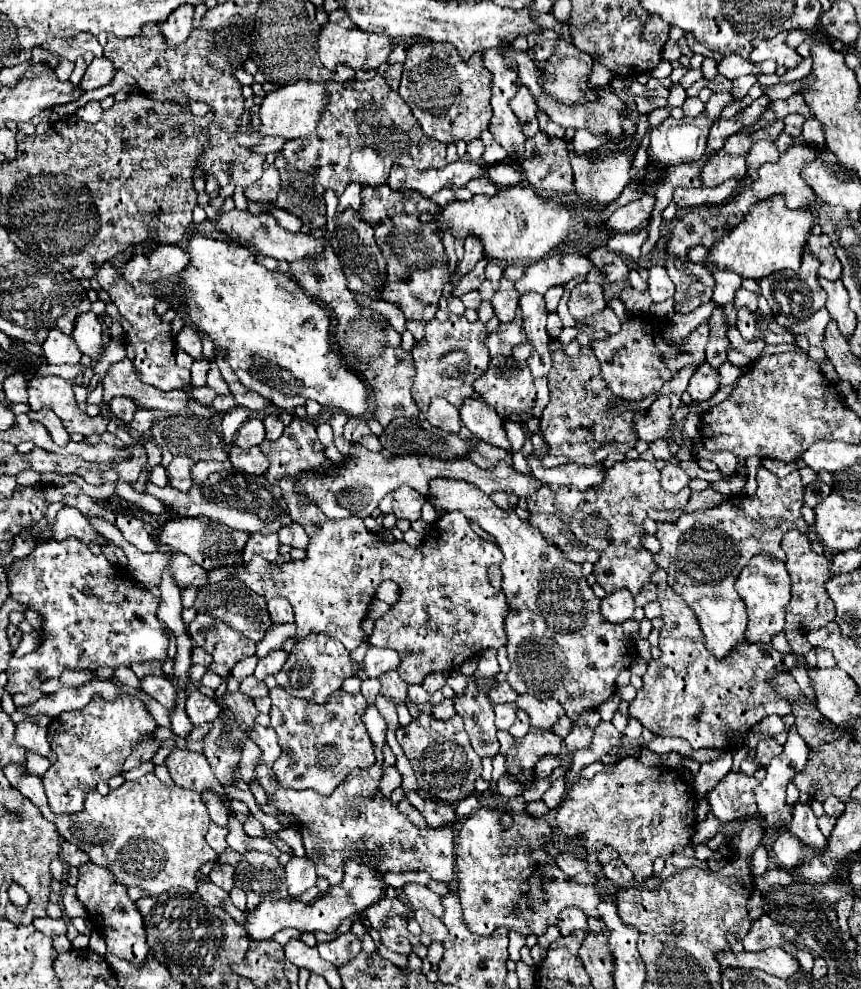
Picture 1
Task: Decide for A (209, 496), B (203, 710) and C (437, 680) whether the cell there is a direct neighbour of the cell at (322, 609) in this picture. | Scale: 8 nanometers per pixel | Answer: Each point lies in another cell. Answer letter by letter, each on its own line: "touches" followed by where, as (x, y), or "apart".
A: touches (282, 495)
B: apart
C: touches (433, 672)

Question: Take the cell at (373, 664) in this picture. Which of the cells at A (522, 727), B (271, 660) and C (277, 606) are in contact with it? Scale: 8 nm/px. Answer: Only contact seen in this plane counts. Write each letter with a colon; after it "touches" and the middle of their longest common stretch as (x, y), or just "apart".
A: apart
B: apart
C: apart

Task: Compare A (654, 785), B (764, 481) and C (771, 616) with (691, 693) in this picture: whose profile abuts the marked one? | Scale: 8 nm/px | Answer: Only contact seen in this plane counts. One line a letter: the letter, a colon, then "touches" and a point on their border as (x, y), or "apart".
A: apart
B: touches (700, 626)
C: touches (757, 642)

